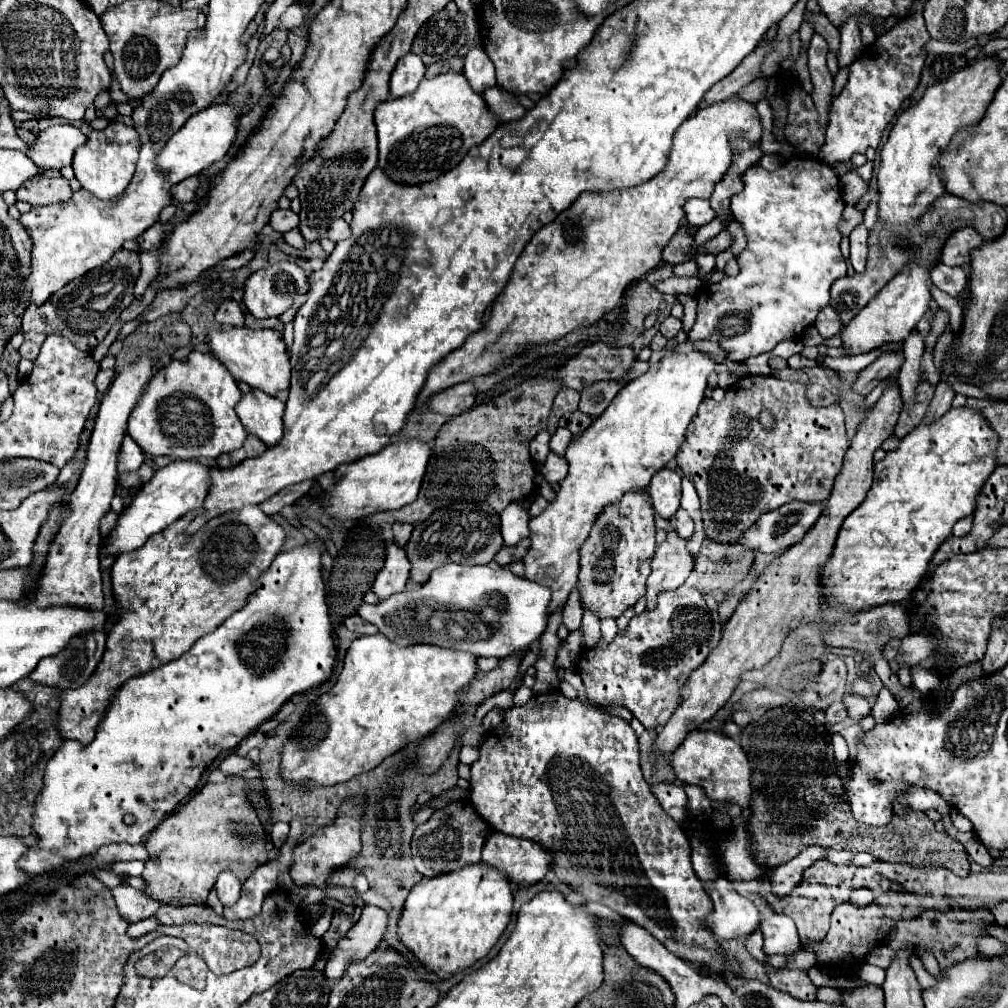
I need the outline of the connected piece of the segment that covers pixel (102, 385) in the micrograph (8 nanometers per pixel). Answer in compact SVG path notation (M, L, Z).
M99 370L97 380L95 380L99 394L105 394L105 392L107 392L107 388L109 388L109 384L111 384L113 376L115 376L115 372L113 372L113 370Z

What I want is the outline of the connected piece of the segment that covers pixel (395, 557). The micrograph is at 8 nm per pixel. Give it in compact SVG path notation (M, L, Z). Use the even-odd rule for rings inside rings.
M391 540L387 542L387 560L383 570L379 572L379 576L373 582L373 592L377 594L377 598L383 602L389 596L403 592L407 578L409 578L409 560L405 556L405 550L395 546Z

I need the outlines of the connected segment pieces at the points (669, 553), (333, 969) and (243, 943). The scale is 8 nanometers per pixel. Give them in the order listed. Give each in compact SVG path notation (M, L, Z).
M671 528L651 560L651 574L647 578L647 608L655 606L655 596L659 592L679 588L693 568L695 560L687 550L687 542L677 534L675 528Z
M371 904L363 906L359 922L339 940L337 948L333 950L333 956L325 966L325 976L331 982L335 982L343 974L343 968L347 966L349 958L369 956L383 940L387 920L389 920L387 910Z
M187 924L179 926L179 938L183 938L189 948L193 948L205 960L207 968L217 976L251 966L259 958L259 942L243 930L233 930L215 924Z

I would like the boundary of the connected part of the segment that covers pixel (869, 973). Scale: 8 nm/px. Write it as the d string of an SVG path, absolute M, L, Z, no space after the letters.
M861 964L859 966L859 978L865 980L865 982L873 982L877 986L883 984L883 970L877 968L877 966L871 966L871 964Z

